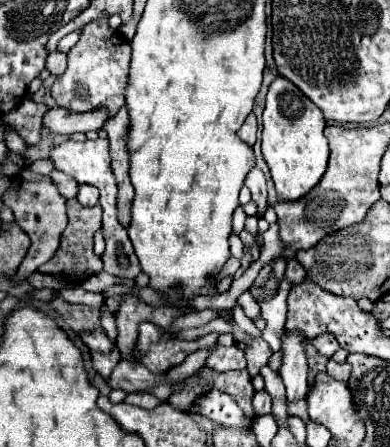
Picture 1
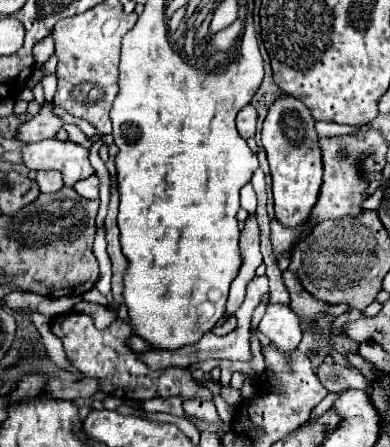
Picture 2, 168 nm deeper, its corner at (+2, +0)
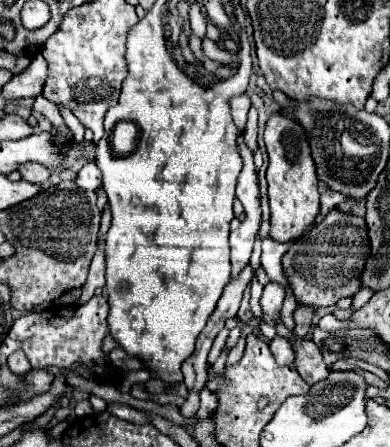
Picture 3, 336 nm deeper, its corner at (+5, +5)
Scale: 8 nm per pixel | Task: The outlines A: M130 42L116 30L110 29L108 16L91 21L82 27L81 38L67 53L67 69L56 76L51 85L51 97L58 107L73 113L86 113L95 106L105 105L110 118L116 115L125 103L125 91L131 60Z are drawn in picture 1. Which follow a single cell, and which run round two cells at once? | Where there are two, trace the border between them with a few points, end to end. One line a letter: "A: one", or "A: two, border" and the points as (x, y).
A: one

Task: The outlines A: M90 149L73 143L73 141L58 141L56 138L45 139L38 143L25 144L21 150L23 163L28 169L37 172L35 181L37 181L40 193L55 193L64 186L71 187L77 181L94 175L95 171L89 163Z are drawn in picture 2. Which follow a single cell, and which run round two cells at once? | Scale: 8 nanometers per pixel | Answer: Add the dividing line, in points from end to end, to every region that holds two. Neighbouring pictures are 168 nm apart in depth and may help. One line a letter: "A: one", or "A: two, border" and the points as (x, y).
A: two, border (37, 172), (41, 169), (56, 170), (60, 174), (64, 185)

